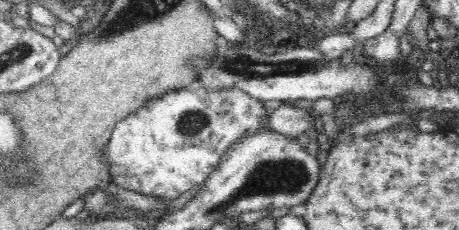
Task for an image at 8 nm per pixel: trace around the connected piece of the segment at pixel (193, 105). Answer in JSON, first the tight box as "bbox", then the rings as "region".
{"bbox":[98,87,266,199],"region":[[[189,87],[166,93],[153,103],[139,108],[121,120],[112,131],[108,144],[98,148],[100,161],[108,167],[110,182],[140,194],[175,199],[196,184],[202,184],[213,173],[225,152],[266,116],[264,103],[240,89],[206,91]]]}

